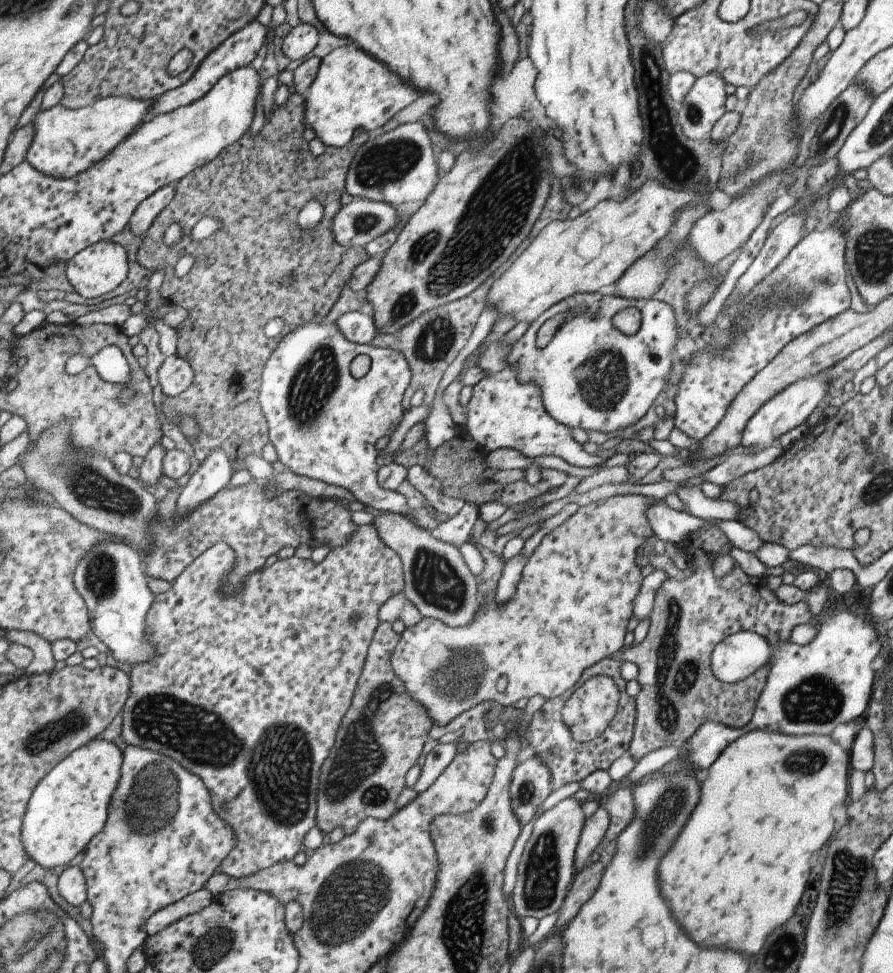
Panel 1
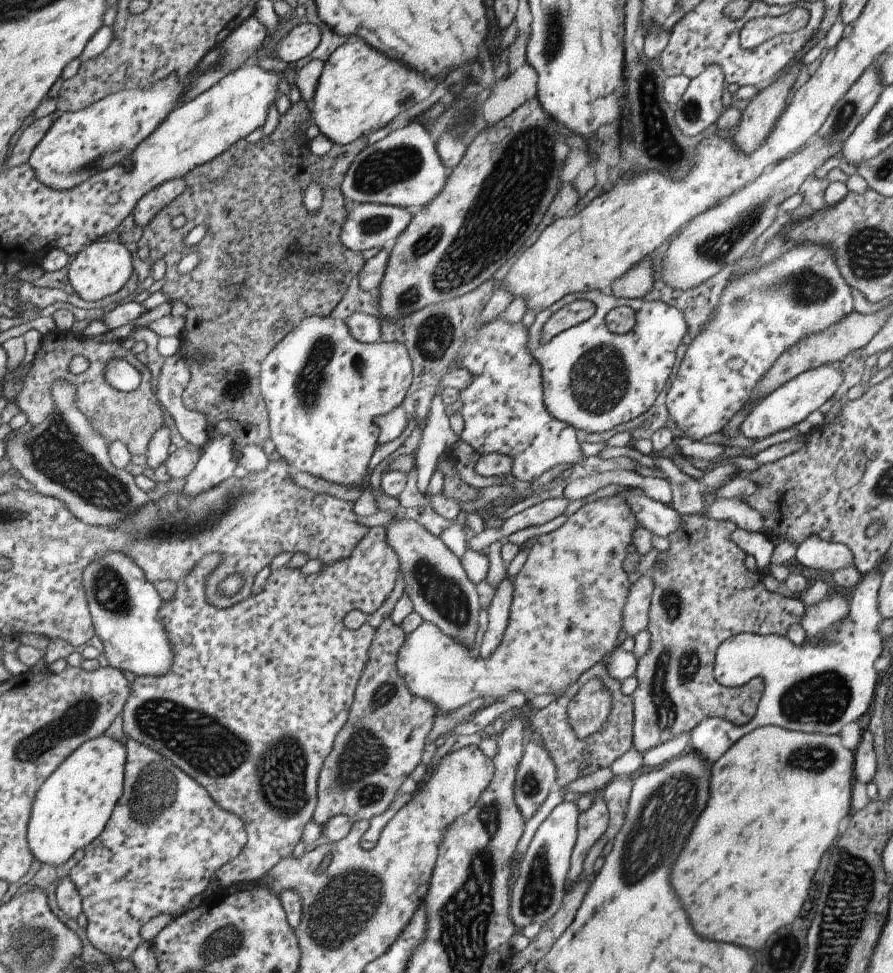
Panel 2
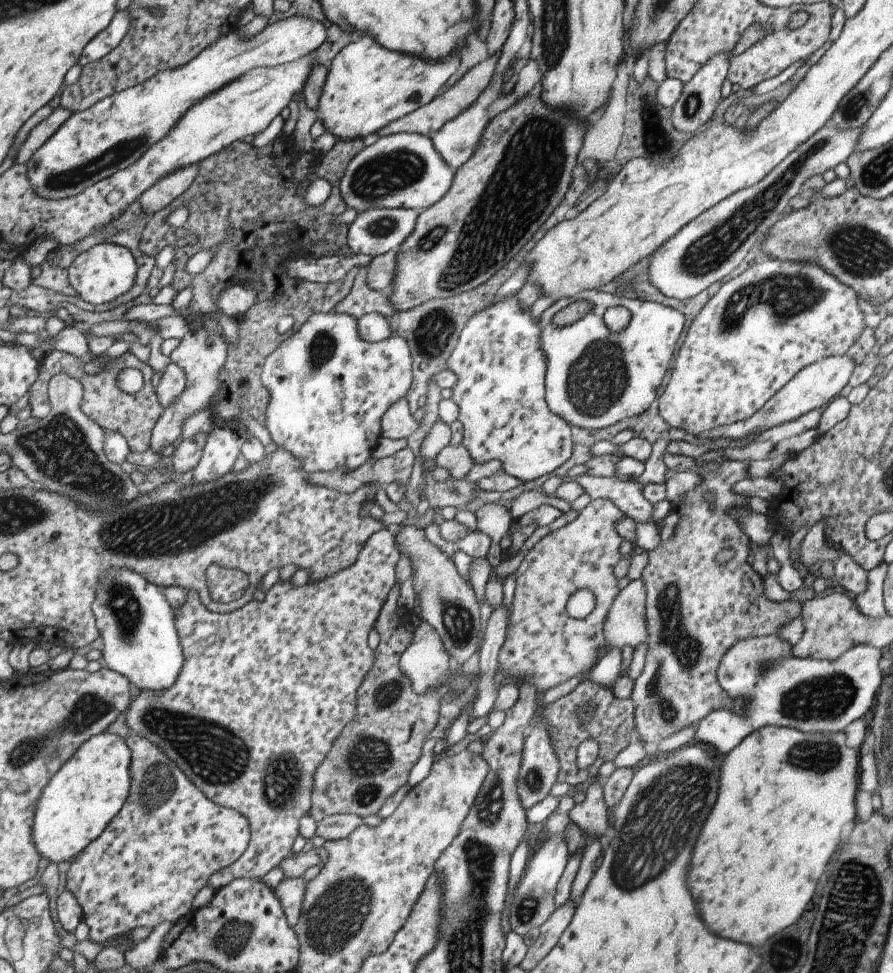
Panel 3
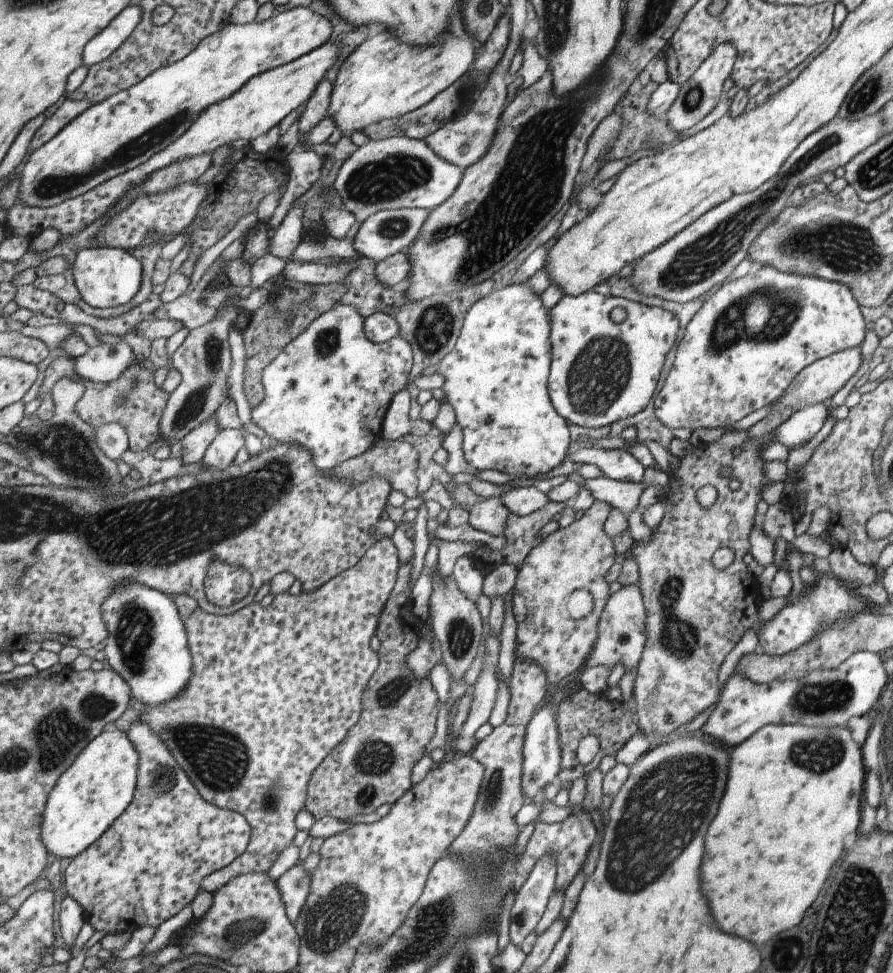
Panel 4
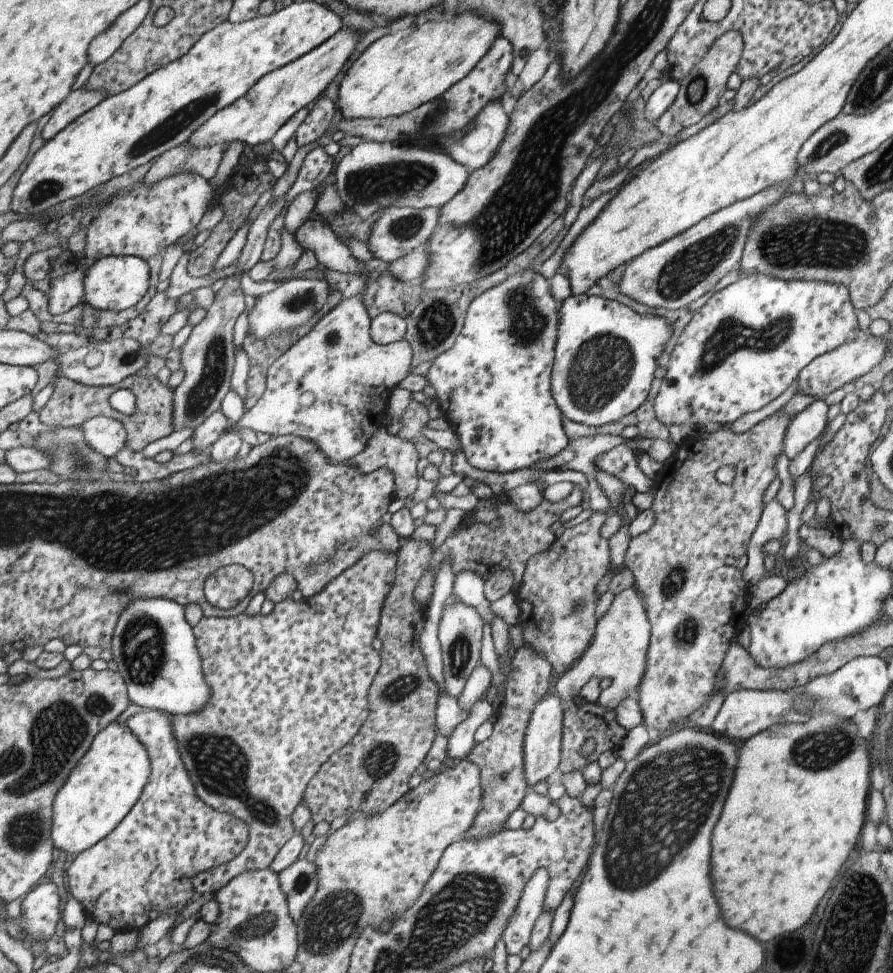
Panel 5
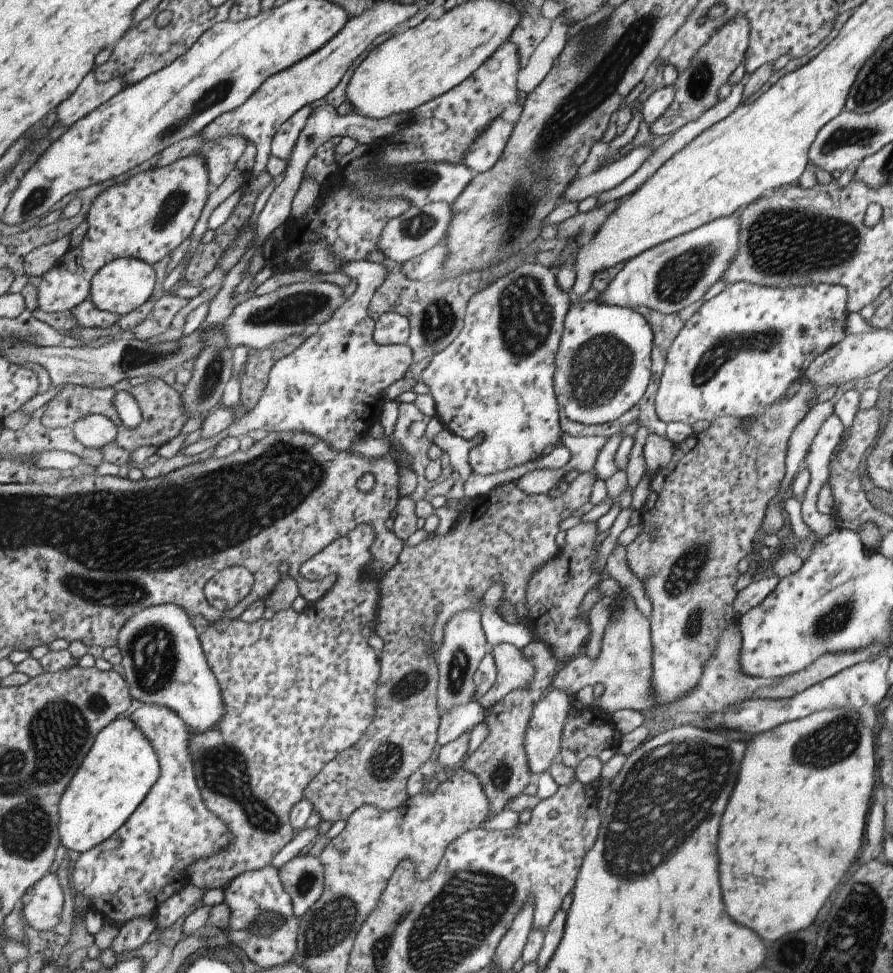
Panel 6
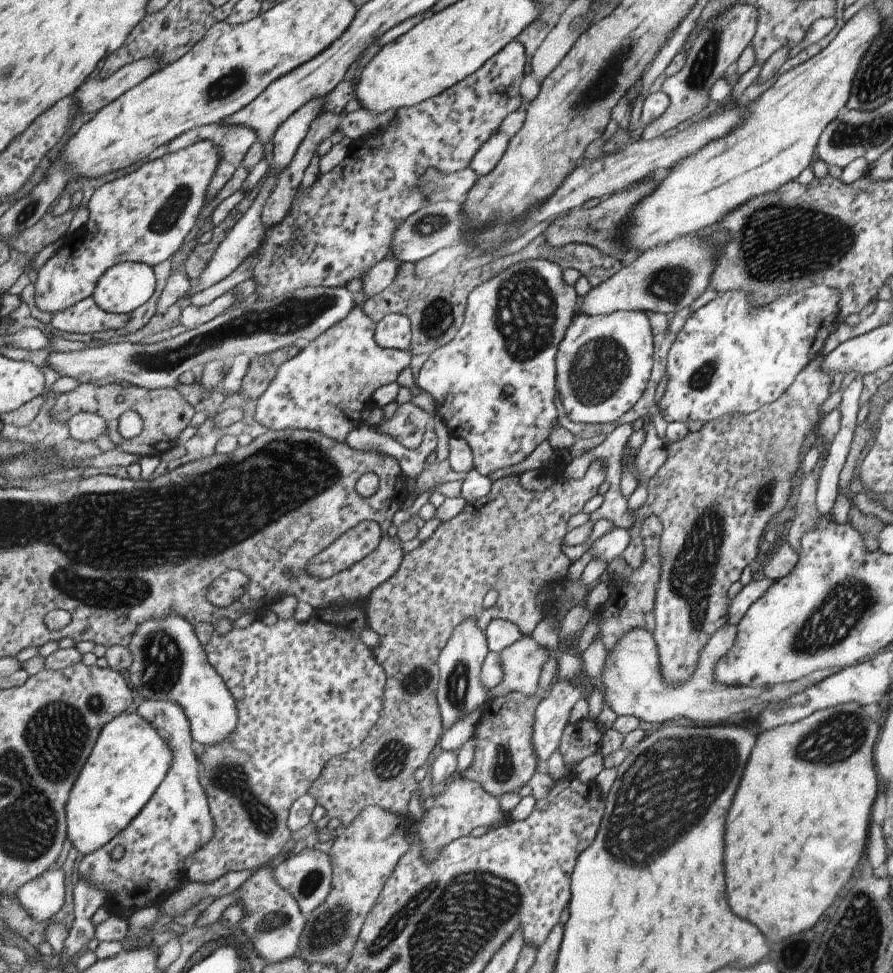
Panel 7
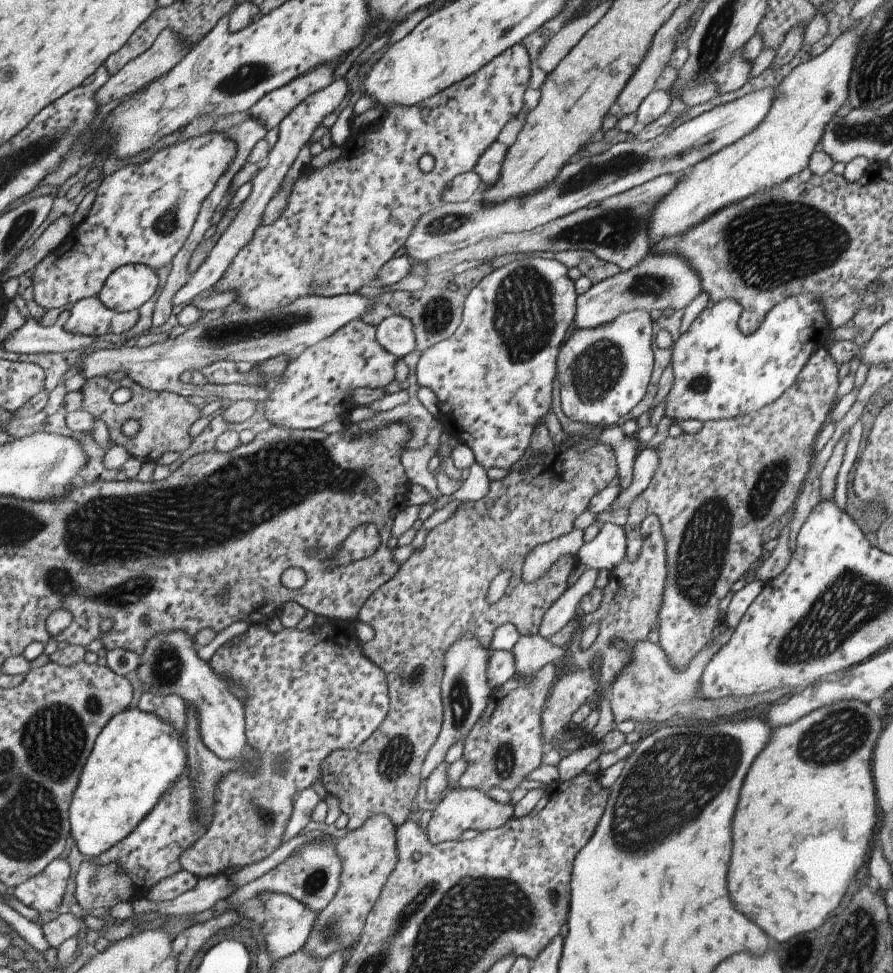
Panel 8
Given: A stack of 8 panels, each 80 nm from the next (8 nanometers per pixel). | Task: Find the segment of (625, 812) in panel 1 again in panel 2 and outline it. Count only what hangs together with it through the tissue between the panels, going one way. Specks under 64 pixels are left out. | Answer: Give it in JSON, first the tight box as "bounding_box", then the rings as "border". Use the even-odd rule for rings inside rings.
{"bounding_box":[581,776,632,878],"border":[[[613,776],[603,788],[603,800],[608,810],[608,825],[605,832],[595,841],[589,849],[582,864],[581,878],[590,875],[593,862],[599,856],[607,841],[611,841],[617,834],[620,824],[623,822],[624,814],[628,805],[632,776]]]}

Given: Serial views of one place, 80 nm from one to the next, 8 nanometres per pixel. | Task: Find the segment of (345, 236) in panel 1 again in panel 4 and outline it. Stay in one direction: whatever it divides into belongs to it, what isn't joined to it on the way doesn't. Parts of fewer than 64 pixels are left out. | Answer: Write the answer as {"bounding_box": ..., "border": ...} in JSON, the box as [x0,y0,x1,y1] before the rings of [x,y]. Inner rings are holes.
{"bounding_box":[354,208,429,263],"border":[[[415,208],[387,209],[377,212],[357,231],[354,248],[362,256],[371,258],[377,263],[409,250],[411,244],[415,242],[415,236],[419,236],[422,224],[425,224],[429,218],[427,214],[429,214],[429,210]]]}

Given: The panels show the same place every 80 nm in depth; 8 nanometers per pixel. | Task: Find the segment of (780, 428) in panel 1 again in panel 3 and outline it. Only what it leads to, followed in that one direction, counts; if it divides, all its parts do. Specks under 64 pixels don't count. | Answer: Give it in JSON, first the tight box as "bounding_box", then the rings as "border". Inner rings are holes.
{"bounding_box":[695,354,854,440],"border":[[[846,354],[824,357],[811,365],[801,368],[786,384],[783,384],[782,388],[779,388],[778,392],[775,392],[774,396],[771,396],[770,400],[767,400],[766,404],[763,404],[762,408],[759,408],[757,412],[746,420],[711,428],[711,431],[699,432],[699,434],[695,434],[695,437],[700,440],[742,439],[745,436],[749,436],[749,434],[755,434],[755,432],[775,427],[777,424],[787,423],[787,420],[795,420],[799,414],[805,414],[805,412],[815,408],[818,409],[828,402],[829,398],[838,397],[842,387],[847,384],[853,367],[854,363]]]}

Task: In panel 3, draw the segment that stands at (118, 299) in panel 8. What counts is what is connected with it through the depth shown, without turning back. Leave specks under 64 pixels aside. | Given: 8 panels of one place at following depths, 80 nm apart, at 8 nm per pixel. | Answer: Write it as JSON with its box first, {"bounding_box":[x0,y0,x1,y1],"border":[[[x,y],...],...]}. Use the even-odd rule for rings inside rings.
{"bounding_box":[70,244,139,305],"border":[[[99,244],[78,255],[70,267],[70,280],[83,301],[91,305],[115,302],[119,296],[131,292],[139,274],[139,262],[129,248],[119,244]]]}

